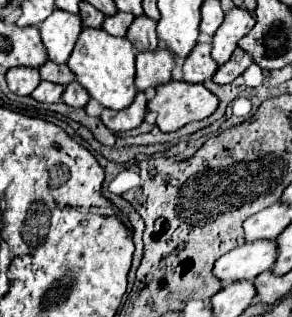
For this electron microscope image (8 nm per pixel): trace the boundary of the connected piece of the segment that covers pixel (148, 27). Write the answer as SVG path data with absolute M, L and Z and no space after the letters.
M139 16L133 20L133 24L129 26L127 32L127 40L131 40L131 44L135 46L137 52L141 50L155 50L159 40L157 40L157 22L149 16Z

